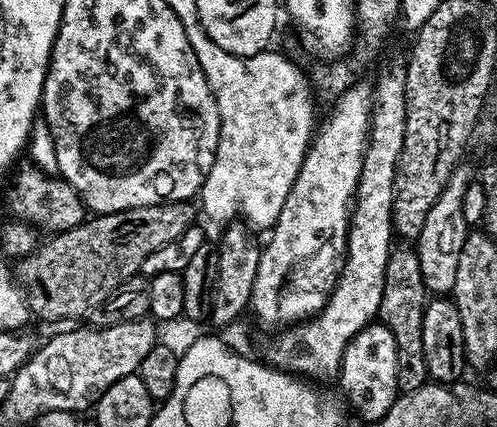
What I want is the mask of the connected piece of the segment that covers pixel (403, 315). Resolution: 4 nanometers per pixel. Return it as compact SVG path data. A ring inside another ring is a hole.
M395 246L388 255L386 279L383 280L382 301L377 318L394 335L398 351L398 390L400 393L409 393L418 391L418 387L427 385L430 381L426 371L426 359L422 355L422 321L428 292L415 248L401 246Z

